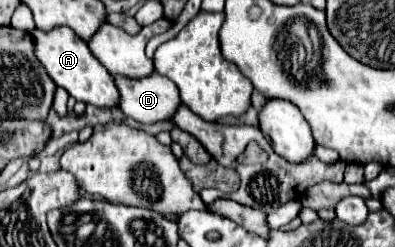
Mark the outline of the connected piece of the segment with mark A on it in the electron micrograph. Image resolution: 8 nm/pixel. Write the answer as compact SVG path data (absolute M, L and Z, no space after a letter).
M58 28L54 32L34 30L32 38L36 44L36 56L44 64L46 72L56 82L56 86L62 86L78 102L86 102L96 108L118 108L120 96L112 74L108 74L108 70L94 58L88 44L82 42L82 38L78 38L70 28Z

